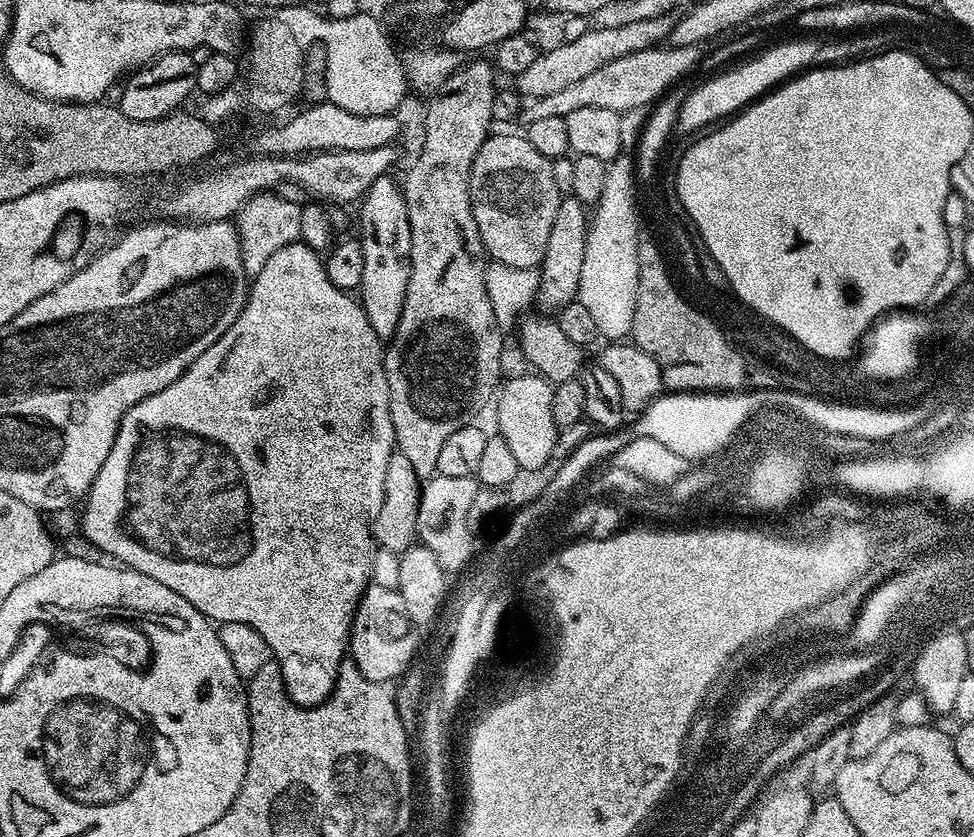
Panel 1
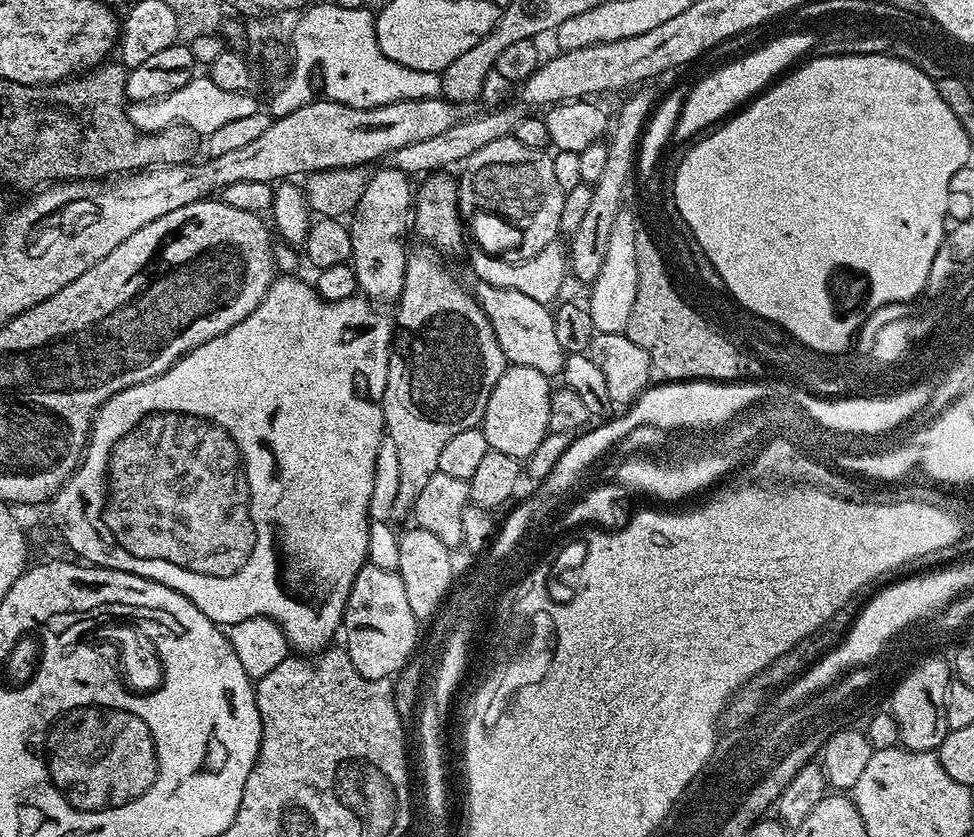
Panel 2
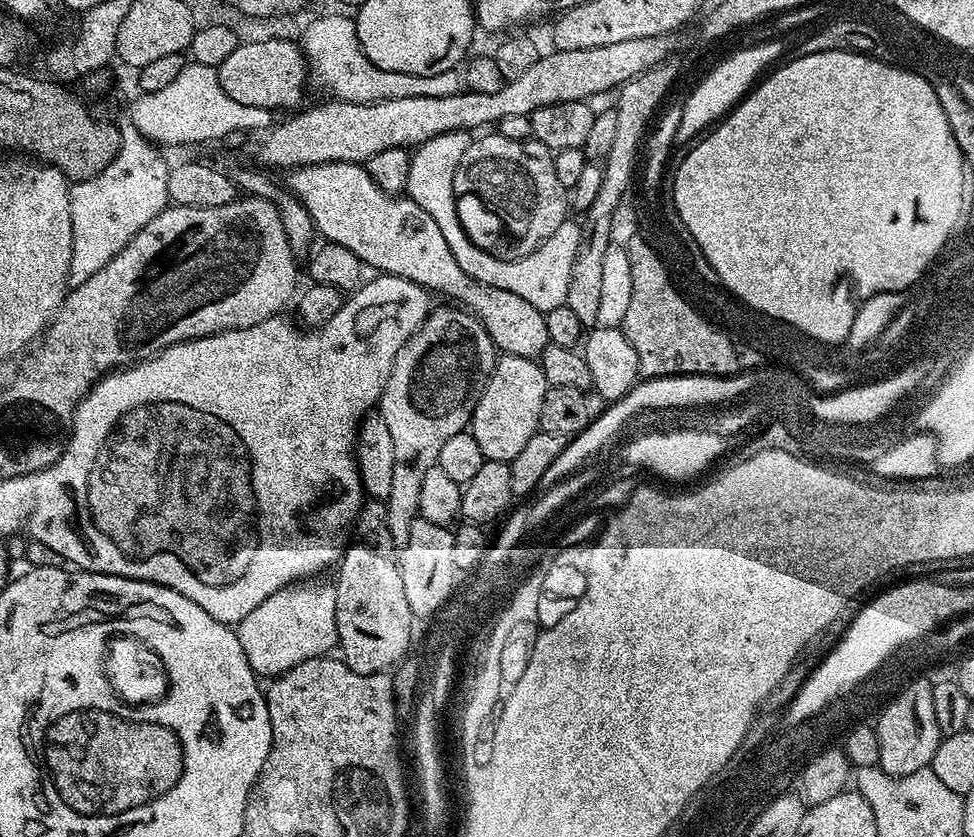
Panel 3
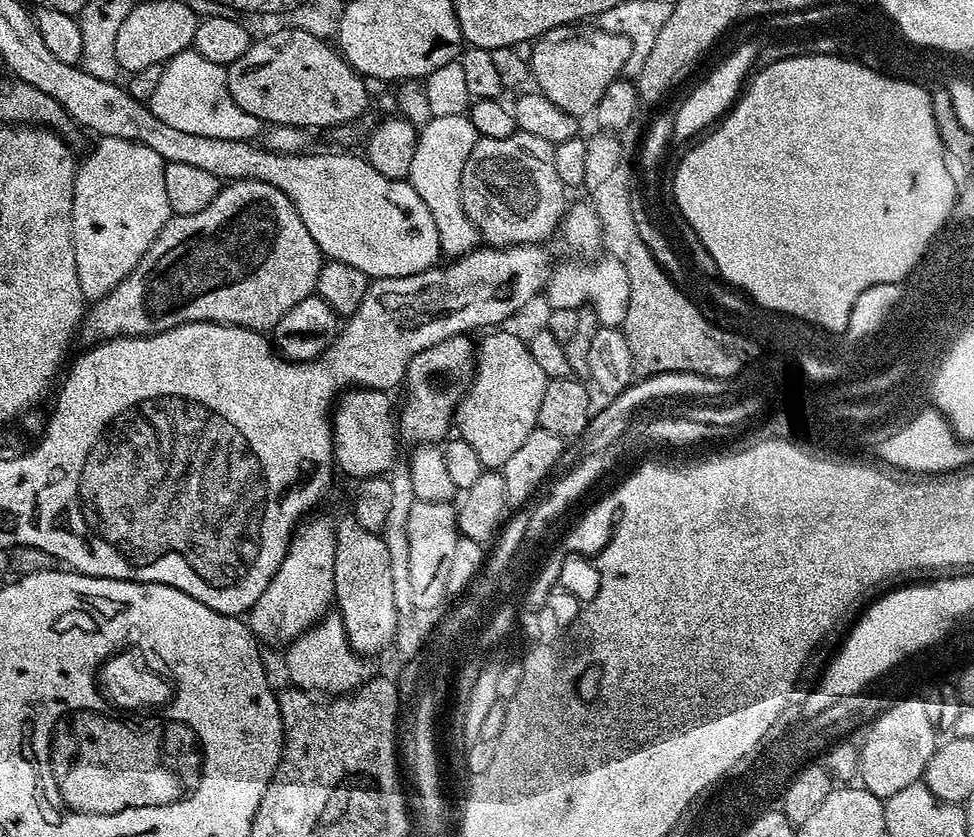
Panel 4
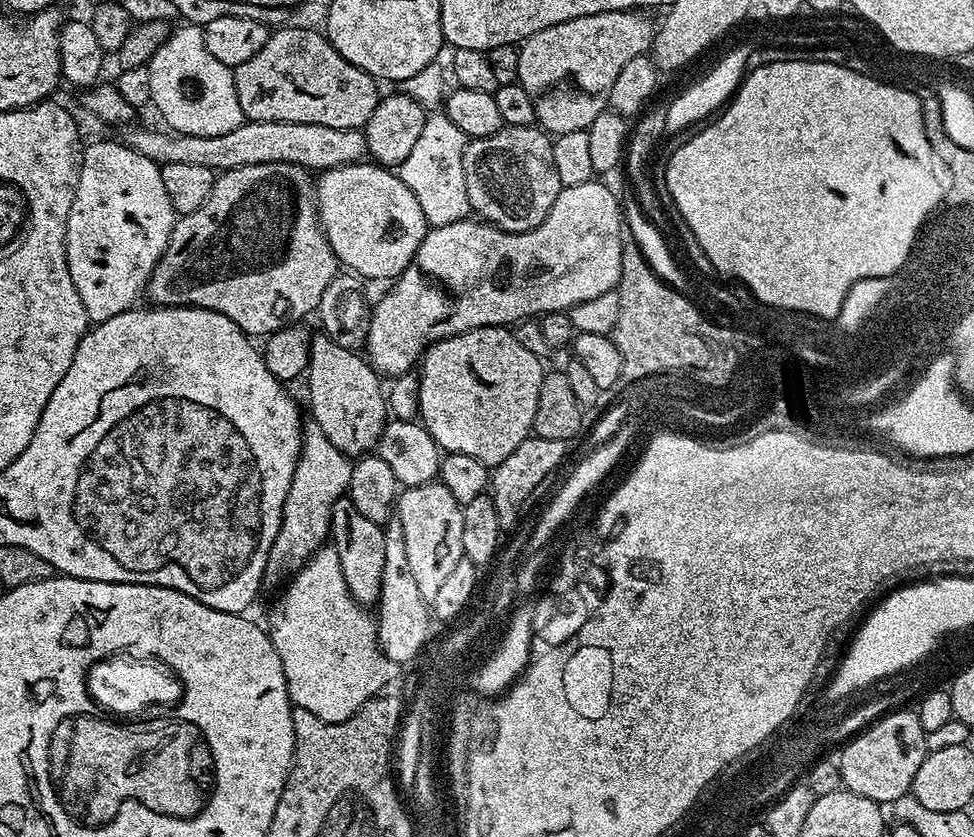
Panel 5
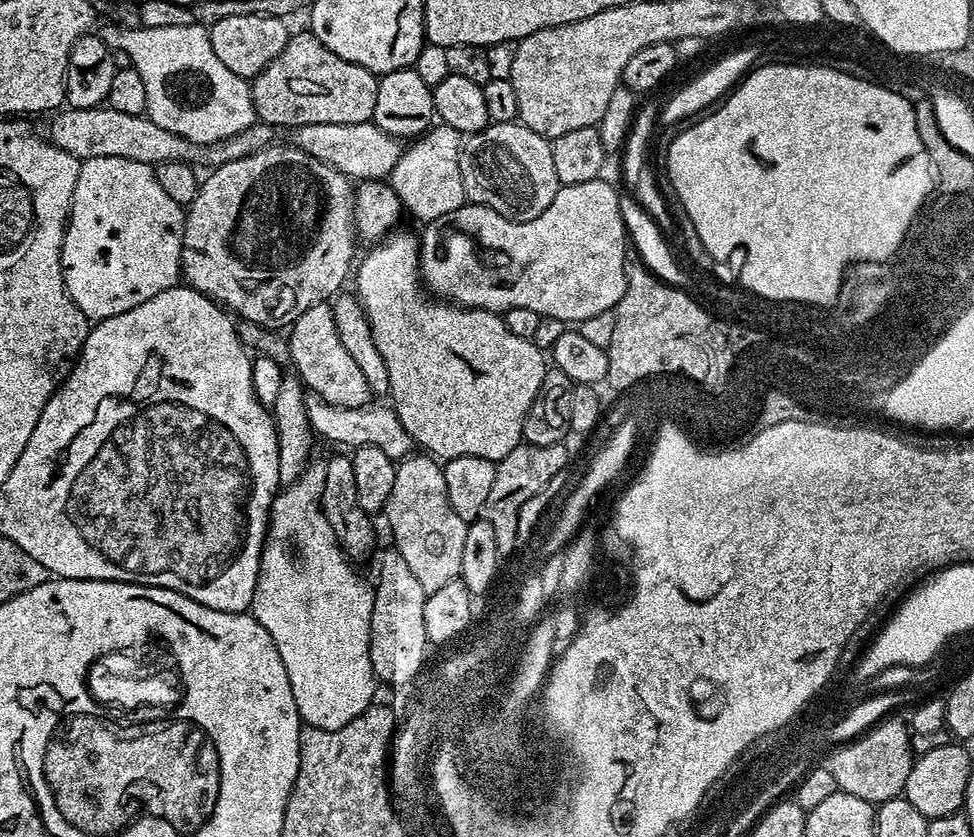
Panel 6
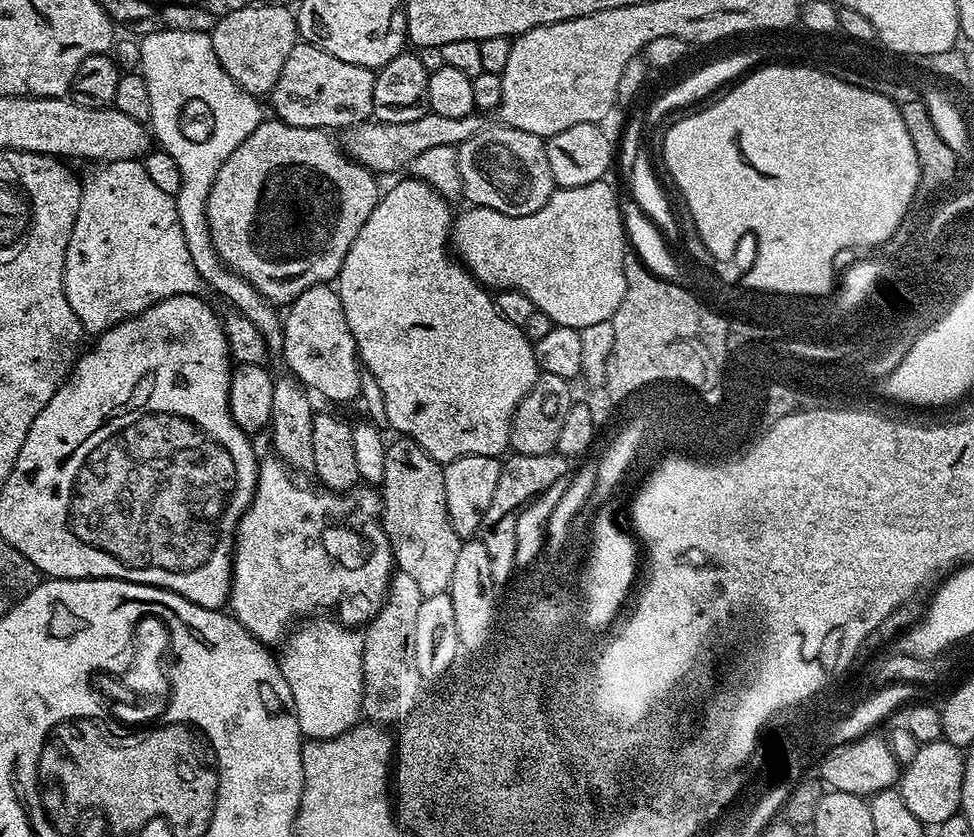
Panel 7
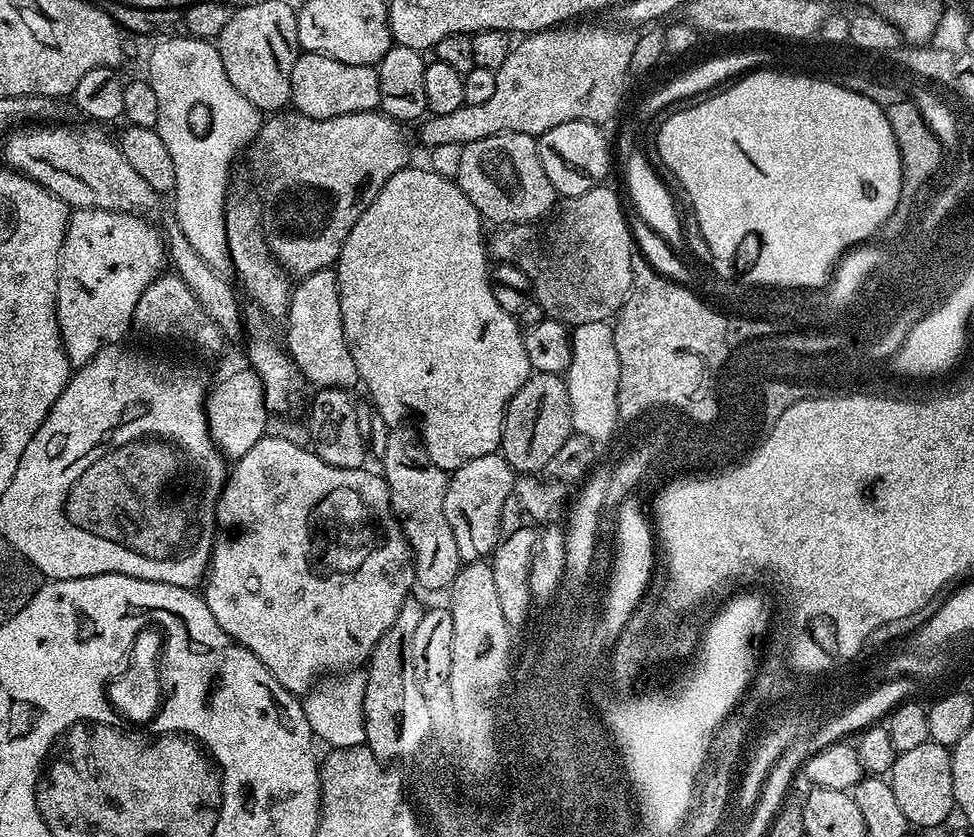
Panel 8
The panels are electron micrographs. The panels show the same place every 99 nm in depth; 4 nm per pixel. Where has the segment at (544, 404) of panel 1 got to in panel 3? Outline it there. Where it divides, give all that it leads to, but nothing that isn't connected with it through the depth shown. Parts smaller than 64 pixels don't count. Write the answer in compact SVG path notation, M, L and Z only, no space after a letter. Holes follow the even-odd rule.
M501 355L496 361L484 393L472 415L470 431L473 438L482 446L485 460L511 462L522 451L522 446L540 427L542 398L546 398L550 385L544 371L535 359L526 356Z

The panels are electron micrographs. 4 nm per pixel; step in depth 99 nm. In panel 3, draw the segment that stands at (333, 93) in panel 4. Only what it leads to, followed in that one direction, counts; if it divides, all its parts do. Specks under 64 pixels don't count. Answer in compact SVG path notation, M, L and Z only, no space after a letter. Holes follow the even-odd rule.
M295 39L241 44L234 54L226 58L218 69L222 90L242 102L242 106L258 106L269 110L276 108L295 109L304 96L304 83L309 83L309 64L301 45Z

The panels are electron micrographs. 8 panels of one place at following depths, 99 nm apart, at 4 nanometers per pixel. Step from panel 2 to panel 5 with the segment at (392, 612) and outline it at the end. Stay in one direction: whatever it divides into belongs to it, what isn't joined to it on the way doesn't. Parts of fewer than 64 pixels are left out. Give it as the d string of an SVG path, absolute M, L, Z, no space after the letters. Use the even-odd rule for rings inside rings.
M345 498L338 501L332 511L330 540L338 554L338 562L342 562L342 578L346 578L350 594L359 604L375 605L380 599L382 566L386 566L384 528L366 518L354 502Z

